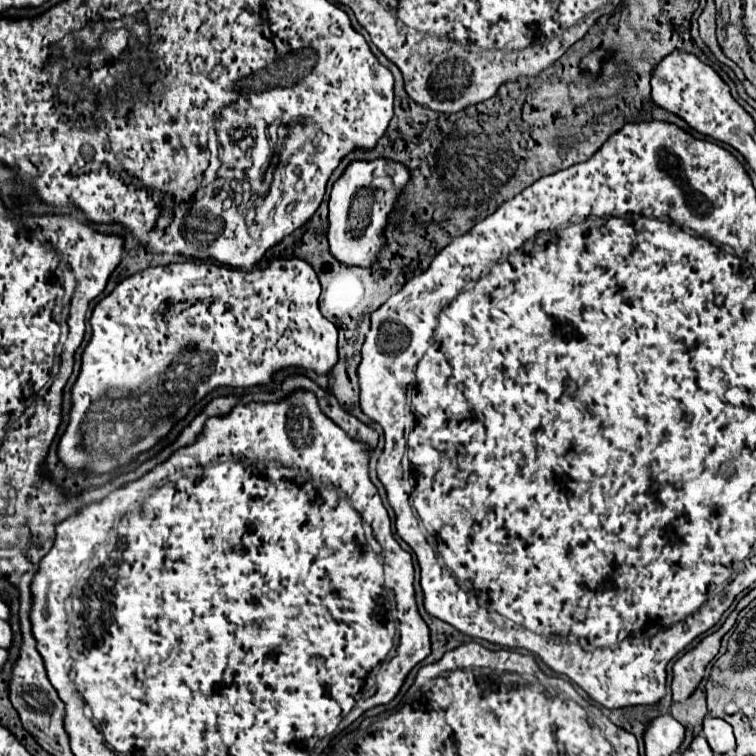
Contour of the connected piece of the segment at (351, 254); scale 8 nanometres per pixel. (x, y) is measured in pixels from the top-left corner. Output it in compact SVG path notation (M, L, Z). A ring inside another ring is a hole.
M392 159L348 163L342 177L332 187L326 231L330 253L338 263L346 267L372 267L374 263L378 263L378 257L386 247L386 217L394 213L396 199L408 185L408 181L410 169L404 163L394 163ZM390 167L394 167L394 181ZM394 183L398 183L398 191Z

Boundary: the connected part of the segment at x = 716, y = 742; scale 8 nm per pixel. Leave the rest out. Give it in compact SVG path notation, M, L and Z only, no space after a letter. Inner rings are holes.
M706 715L706 719L704 719L704 731L702 733L708 739L708 743L710 743L714 753L734 755L736 739L734 739L734 729L730 727L730 723Z

